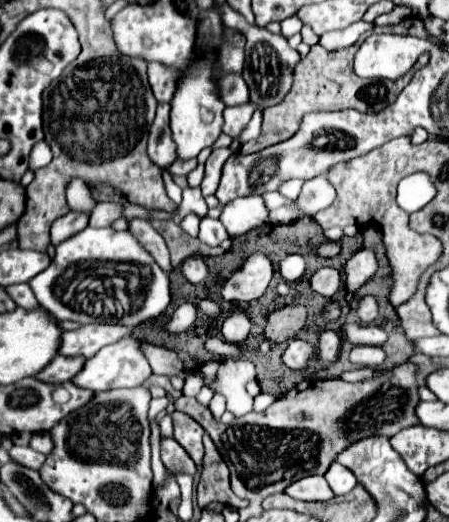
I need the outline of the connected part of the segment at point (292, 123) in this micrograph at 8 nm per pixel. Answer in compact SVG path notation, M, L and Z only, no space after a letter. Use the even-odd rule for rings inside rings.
M367 33L351 47L341 49L341 51L325 51L319 45L311 47L309 55L303 57L293 71L293 87L289 89L289 93L285 95L285 99L275 105L269 107L263 113L263 127L261 127L261 135L257 139L247 141L245 145L241 145L239 153L241 155L251 155L257 151L263 151L269 145L281 143L285 139L289 139L293 133L297 133L301 117L305 113L311 111L343 111L343 109L357 109L357 111L365 111L365 113L377 113L385 107L389 107L397 95L401 93L401 89L409 83L417 69L425 66L429 61L427 53L421 55L417 62L413 65L409 72L405 73L403 77L399 77L397 81L377 81L377 79L361 79L359 75L355 75L353 71L353 57L359 49L359 45L363 43L363 39L367 37Z

